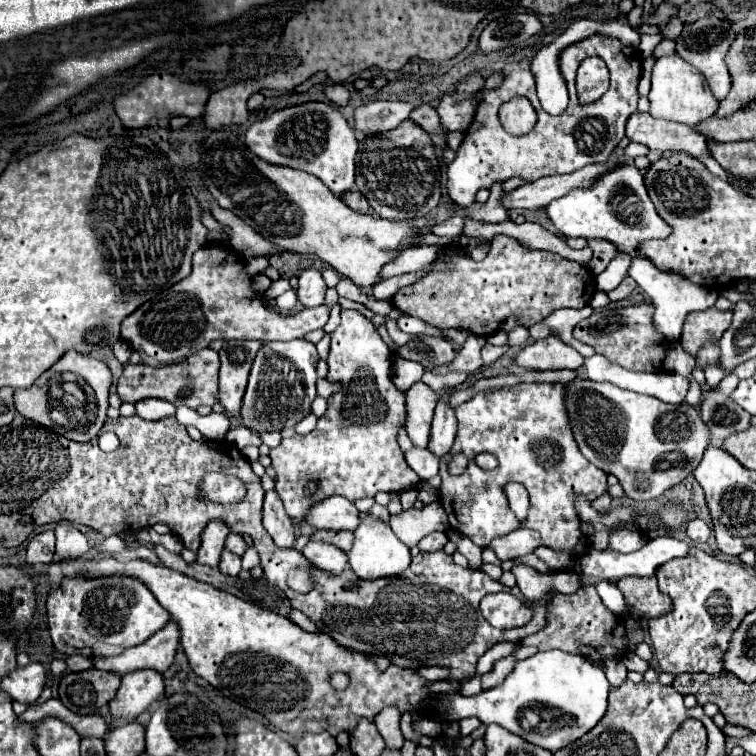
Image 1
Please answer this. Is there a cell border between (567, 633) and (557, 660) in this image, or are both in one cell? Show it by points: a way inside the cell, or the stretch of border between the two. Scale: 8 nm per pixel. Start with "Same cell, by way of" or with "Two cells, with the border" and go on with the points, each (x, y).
Two cells, with the border (538, 652), (561, 649), (566, 653), (581, 655), (594, 663), (601, 664)

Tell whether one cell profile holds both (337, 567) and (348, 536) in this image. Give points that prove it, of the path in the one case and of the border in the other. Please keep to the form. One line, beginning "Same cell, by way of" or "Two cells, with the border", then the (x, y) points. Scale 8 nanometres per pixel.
Two cells, with the border (311, 540), (325, 541), (326, 543), (336, 545), (336, 547), (339, 547), (340, 549), (342, 549), (342, 551), (347, 552)

